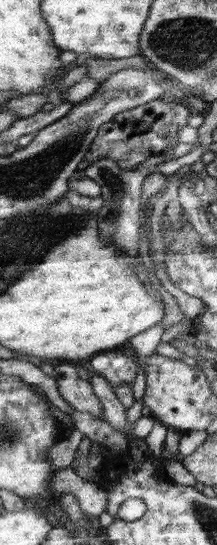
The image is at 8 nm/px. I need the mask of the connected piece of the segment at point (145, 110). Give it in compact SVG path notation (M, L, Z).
M167 98L150 100L148 104L142 104L138 108L124 110L100 128L85 160L92 164L100 158L110 157L120 168L136 171L142 162L163 154L170 144L178 142L178 132L180 128L188 126L192 112L187 103L170 101Z

